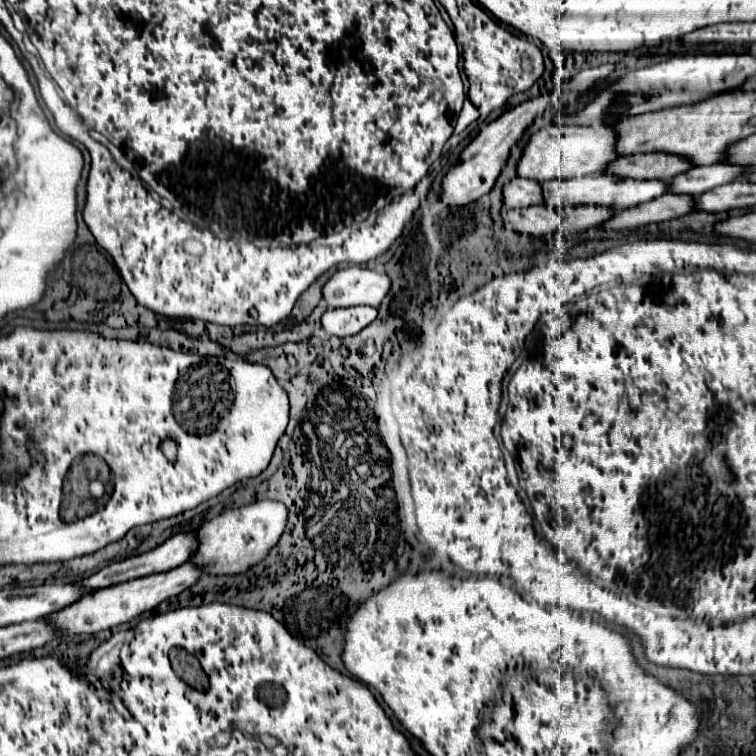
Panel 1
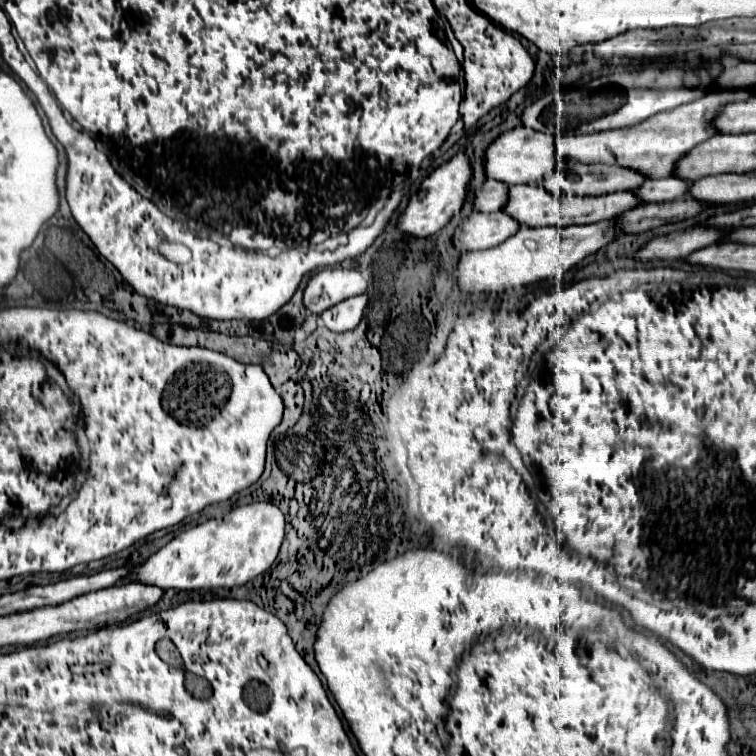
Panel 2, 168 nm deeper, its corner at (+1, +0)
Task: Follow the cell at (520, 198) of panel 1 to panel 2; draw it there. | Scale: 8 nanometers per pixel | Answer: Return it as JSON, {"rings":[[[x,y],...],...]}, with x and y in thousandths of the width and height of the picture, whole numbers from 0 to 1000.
{"rings":[[[644,237],[631,253],[631,279],[663,279],[673,266],[673,245],[657,237]]]}

